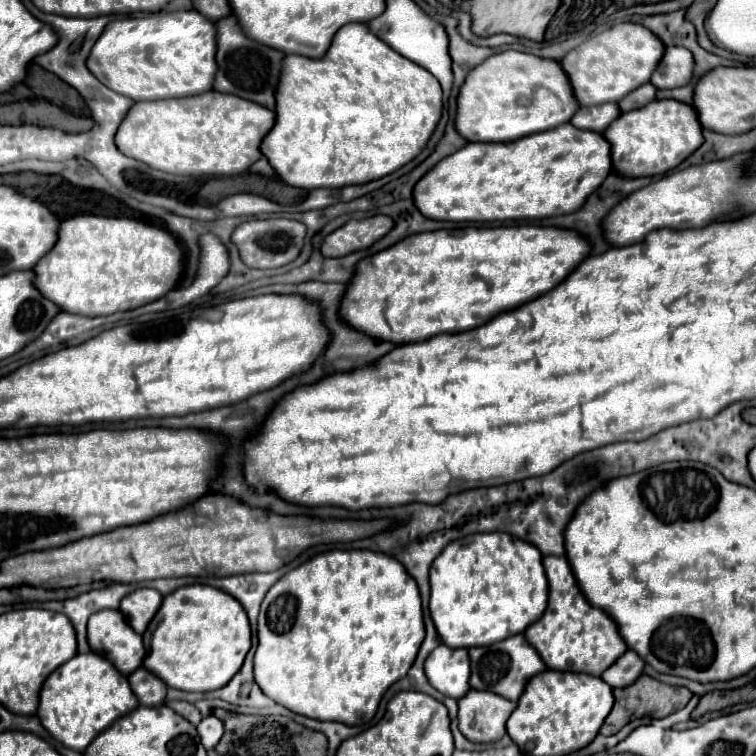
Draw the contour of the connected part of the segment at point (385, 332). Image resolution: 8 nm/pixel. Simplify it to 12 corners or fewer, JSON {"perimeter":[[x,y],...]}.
{"perimeter":[[557,227],[415,233],[355,265],[381,341],[475,329],[589,255]]}

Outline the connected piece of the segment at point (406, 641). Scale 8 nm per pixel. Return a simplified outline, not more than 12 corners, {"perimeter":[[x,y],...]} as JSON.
{"perimeter":[[327,551],[265,595],[281,707],[371,721],[425,639],[385,553]]}

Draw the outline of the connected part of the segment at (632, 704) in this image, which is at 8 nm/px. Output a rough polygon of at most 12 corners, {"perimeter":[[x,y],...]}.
{"perimeter":[[641,675],[613,689],[615,705],[601,727],[613,735],[631,719],[663,719],[693,697]]}

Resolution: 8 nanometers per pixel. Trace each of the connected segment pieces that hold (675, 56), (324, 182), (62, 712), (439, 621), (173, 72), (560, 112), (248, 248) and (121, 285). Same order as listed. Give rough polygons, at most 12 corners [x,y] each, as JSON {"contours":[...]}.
{"contours":[[[667,47],[651,75],[657,89],[689,83],[693,55],[683,47]],[[365,23],[285,55],[259,149],[287,185],[421,153],[439,81]],[[97,653],[47,677],[37,717],[81,753],[137,705]],[[451,541],[431,617],[453,649],[523,633],[547,607],[541,553]],[[195,9],[109,21],[87,57],[133,101],[211,91]],[[503,51],[469,71],[455,129],[503,143],[579,103],[557,61]],[[251,219],[231,233],[251,269],[291,263],[305,225]],[[75,215],[35,265],[61,311],[111,315],[177,287],[161,227]]]}

